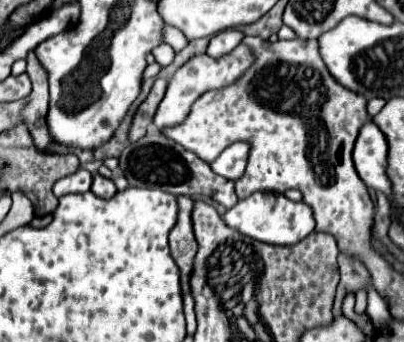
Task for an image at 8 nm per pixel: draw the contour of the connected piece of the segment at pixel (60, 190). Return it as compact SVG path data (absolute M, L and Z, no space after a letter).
M81 167L77 173L59 179L59 181L53 185L53 193L55 193L57 197L69 195L69 193L85 193L85 191L91 189L91 183L93 183L93 175L91 175L87 169Z

